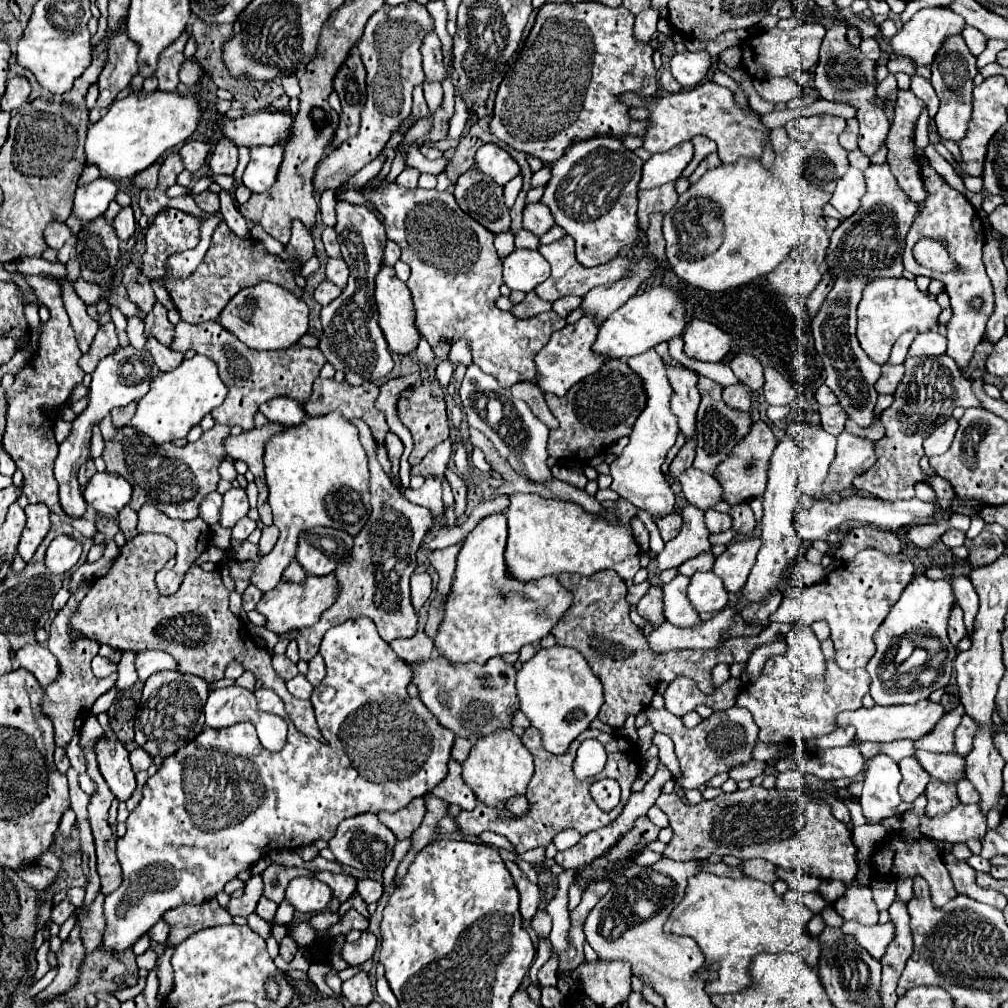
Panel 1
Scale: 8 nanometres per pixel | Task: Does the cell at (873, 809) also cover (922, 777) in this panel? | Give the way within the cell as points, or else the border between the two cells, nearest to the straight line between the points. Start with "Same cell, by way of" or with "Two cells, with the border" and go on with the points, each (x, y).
Two cells, with the border (898, 762), (901, 771), (901, 783), (898, 787), (898, 791), (903, 801)

